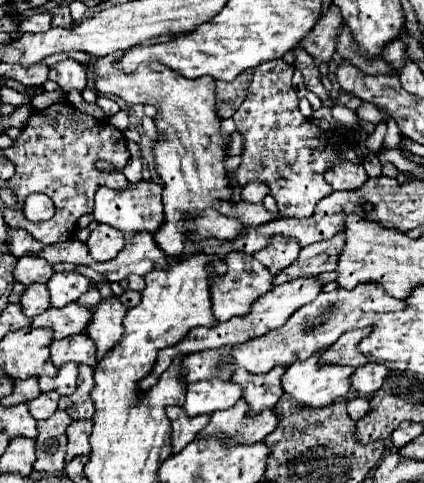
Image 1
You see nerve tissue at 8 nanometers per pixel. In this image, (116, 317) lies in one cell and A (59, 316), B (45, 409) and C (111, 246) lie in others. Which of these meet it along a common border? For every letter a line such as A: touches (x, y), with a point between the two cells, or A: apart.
A: touches (88, 322)
B: apart
C: apart

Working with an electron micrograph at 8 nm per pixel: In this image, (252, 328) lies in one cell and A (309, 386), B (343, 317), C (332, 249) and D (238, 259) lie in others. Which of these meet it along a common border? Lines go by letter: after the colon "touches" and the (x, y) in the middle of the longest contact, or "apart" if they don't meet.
A: apart
B: touches (256, 336)
C: touches (295, 279)
D: touches (249, 309)

